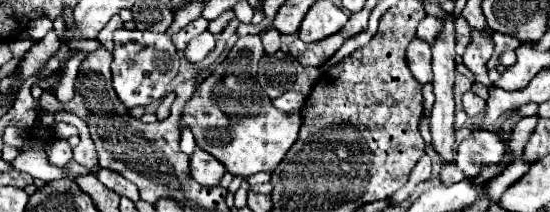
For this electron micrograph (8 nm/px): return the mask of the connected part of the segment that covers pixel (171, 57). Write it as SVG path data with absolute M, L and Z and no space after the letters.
M121 28L113 34L113 42L115 42L113 62L111 62L113 88L115 88L117 98L123 102L123 106L127 110L137 108L137 106L145 108L147 104L151 104L155 100L161 100L167 92L169 82L177 76L177 70L179 70L179 52L175 50L171 38L167 34L155 34L155 32L149 32L149 30L125 30L125 28Z

